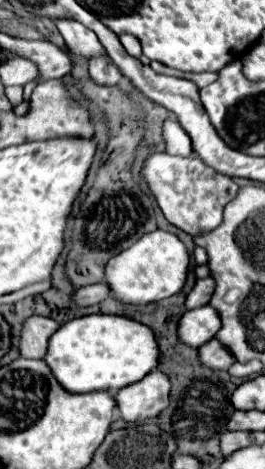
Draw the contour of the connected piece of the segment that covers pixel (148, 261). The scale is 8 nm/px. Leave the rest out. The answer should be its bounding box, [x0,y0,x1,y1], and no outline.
[106,230,190,304]

